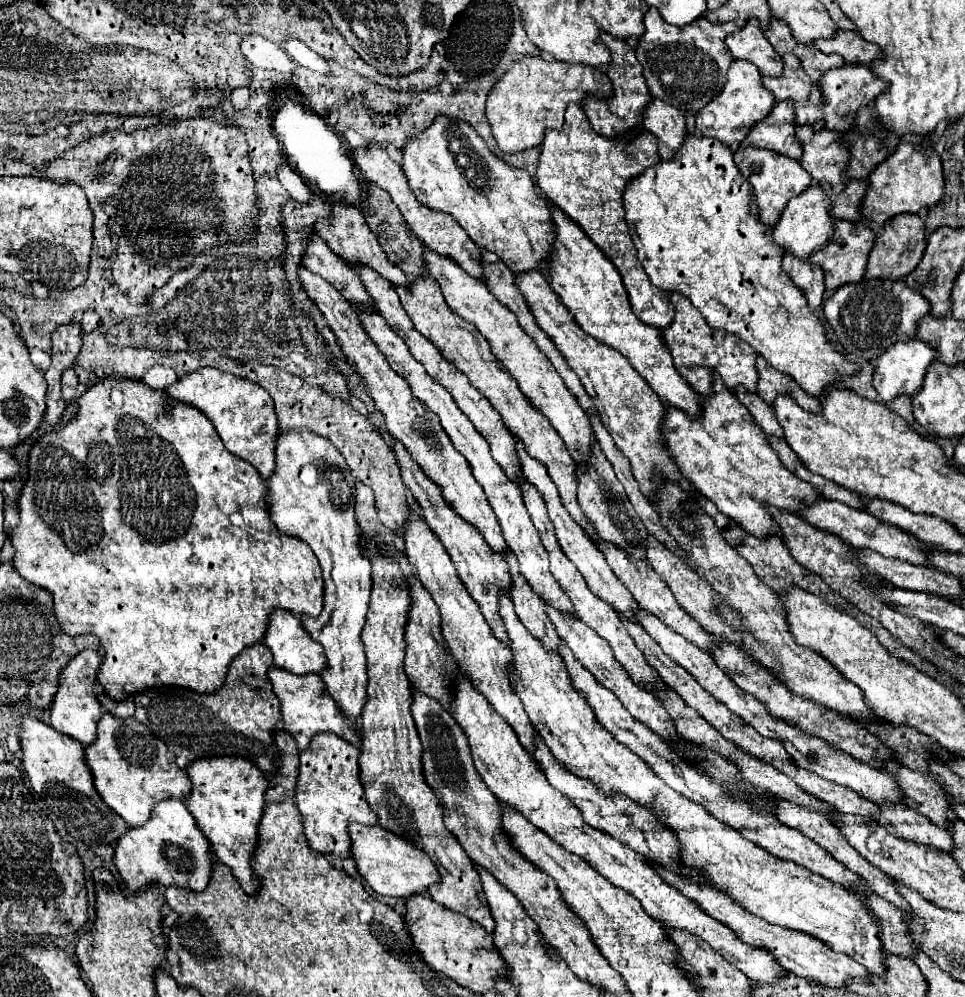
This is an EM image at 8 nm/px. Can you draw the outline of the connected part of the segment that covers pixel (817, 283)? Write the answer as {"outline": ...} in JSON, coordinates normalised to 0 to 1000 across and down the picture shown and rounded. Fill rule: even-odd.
{"outline":[[[815,254],[810,260],[810,270],[821,280],[821,284],[833,294],[839,310],[848,312],[854,300],[854,274],[850,272],[850,268],[825,260],[821,254]]]}

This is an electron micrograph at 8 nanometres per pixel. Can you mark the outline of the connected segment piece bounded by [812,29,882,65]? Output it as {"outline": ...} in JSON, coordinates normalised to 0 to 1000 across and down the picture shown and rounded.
{"outline":[[[868,29],[862,39],[848,39],[841,45],[846,49],[850,49],[852,53],[866,53],[866,55],[875,57],[875,61],[883,63],[883,65],[889,65],[889,63],[902,65],[904,59],[914,55],[912,47],[908,43],[899,43],[897,39],[891,37],[891,33],[875,31],[875,29]]]}

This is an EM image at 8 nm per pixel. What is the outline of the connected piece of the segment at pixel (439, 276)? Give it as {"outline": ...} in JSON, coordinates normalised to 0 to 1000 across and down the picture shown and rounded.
{"outline":[[[439,248],[439,266],[444,268],[444,274],[454,282],[464,308],[473,316],[489,324],[506,340],[510,354],[522,364],[526,374],[537,382],[541,394],[551,402],[551,406],[558,408],[568,418],[572,428],[587,444],[593,460],[597,464],[605,464],[611,456],[611,444],[616,442],[609,418],[599,406],[597,398],[584,386],[582,378],[572,368],[570,360],[558,350],[553,340],[547,338],[543,330],[537,326],[535,316],[506,292],[502,282],[489,280],[489,276],[485,276],[475,264],[468,264],[468,260],[460,260],[460,256],[452,256],[452,252],[444,252],[444,248]]]}

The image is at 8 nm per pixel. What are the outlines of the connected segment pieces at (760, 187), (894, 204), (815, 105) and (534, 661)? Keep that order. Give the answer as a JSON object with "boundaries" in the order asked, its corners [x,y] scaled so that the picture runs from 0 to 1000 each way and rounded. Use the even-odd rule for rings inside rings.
{"boundaries":[[[[767,147],[761,153],[763,168],[767,174],[775,180],[775,184],[781,188],[783,206],[785,206],[785,220],[792,226],[802,226],[808,220],[808,212],[817,204],[819,198],[833,194],[841,186],[841,178],[831,170],[829,161],[819,159],[815,155],[796,151],[796,149],[783,149],[783,147]]],[[[931,143],[931,149],[916,159],[899,178],[899,190],[893,200],[893,218],[904,226],[912,228],[916,222],[924,220],[933,214],[951,214],[953,210],[962,210],[974,202],[978,194],[976,165],[968,147],[953,143]]],[[[812,53],[812,73],[808,77],[790,77],[790,85],[802,93],[804,101],[823,101],[825,121],[831,125],[841,125],[844,131],[854,127],[852,123],[852,95],[846,89],[831,67],[825,55]]],[[[518,597],[518,619],[522,621],[533,657],[526,667],[528,685],[539,697],[551,727],[560,733],[578,763],[582,763],[593,775],[611,779],[626,791],[638,791],[663,809],[669,809],[682,823],[690,825],[703,838],[707,864],[734,878],[742,892],[756,898],[771,912],[796,926],[844,938],[864,954],[873,954],[893,966],[902,976],[916,978],[918,954],[912,942],[912,928],[889,898],[825,866],[804,862],[800,856],[783,850],[783,846],[775,846],[775,842],[756,827],[738,819],[727,807],[694,791],[661,757],[640,745],[618,723],[605,699],[601,699],[591,687],[580,657],[562,649],[562,643],[539,625],[528,597]]]]}

